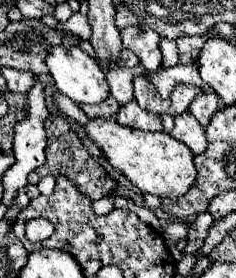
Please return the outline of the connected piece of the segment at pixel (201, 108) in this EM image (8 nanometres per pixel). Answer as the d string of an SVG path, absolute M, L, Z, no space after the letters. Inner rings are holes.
M204 93L190 103L188 111L198 119L198 123L202 127L206 127L210 123L212 115L218 111L218 97L214 93Z

